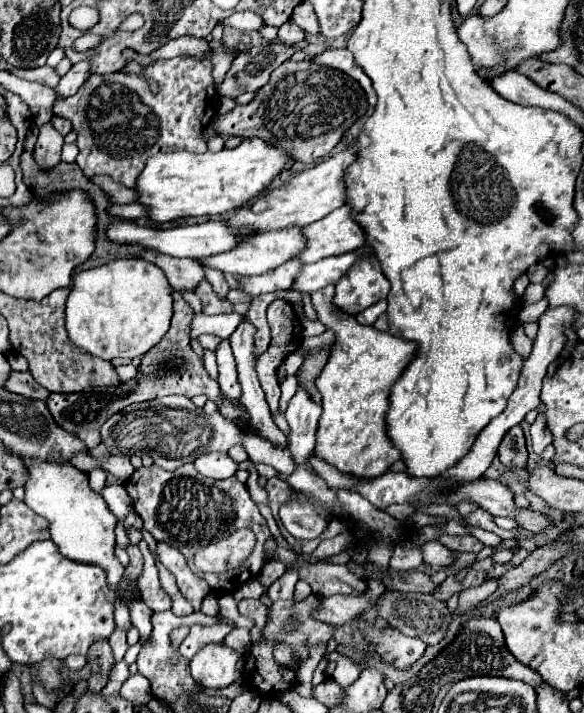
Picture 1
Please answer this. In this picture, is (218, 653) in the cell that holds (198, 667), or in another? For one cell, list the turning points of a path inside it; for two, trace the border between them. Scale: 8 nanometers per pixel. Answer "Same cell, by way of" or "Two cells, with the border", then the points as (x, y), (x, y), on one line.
Same cell, by way of (200, 661), (210, 659)

